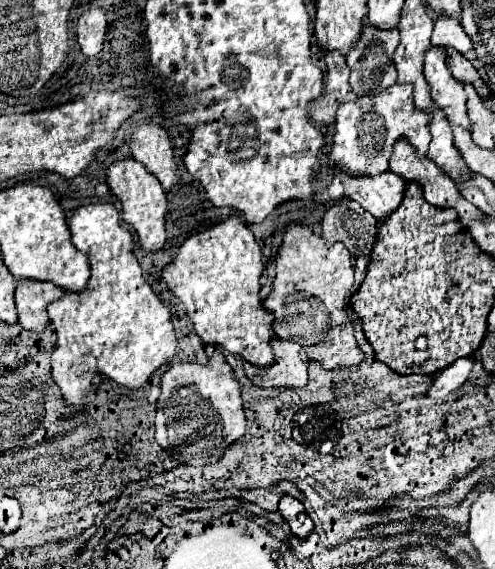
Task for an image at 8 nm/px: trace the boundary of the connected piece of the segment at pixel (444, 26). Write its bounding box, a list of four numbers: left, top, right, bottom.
[432,17,474,55]

